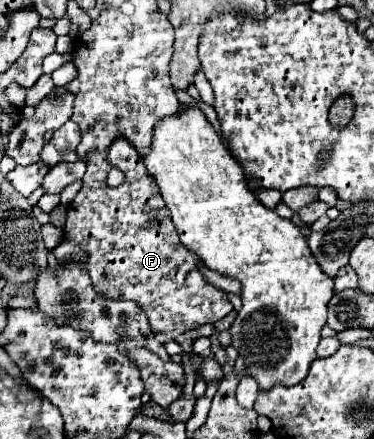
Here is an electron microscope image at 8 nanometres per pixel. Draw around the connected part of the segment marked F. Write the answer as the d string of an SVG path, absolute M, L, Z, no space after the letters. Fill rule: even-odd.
M118 136L106 154L90 154L88 172L84 174L82 188L76 194L74 202L68 206L64 240L52 250L60 264L68 264L66 254L80 246L86 248L90 252L90 258L88 262L84 262L84 266L88 268L94 288L100 294L106 294L106 298L136 302L146 312L150 328L160 342L170 342L178 334L198 328L202 324L214 324L232 312L228 294L224 290L218 290L204 278L204 274L198 270L200 258L180 244L178 232L174 230L174 222L168 212L170 210L162 200L158 184L148 174L138 150L132 146L132 142L128 142L126 136ZM110 168L118 168L124 174L124 184L120 184L118 188L106 186L106 176Z

